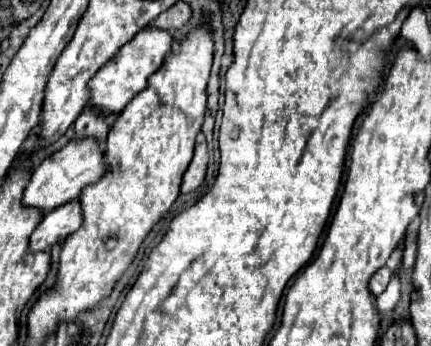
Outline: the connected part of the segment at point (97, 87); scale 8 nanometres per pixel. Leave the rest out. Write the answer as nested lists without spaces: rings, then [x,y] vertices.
[[[147,26],[131,42],[127,42],[91,80],[91,106],[103,110],[105,114],[121,112],[141,90],[147,88],[147,78],[161,68],[165,56],[171,52],[173,36],[167,30]]]

